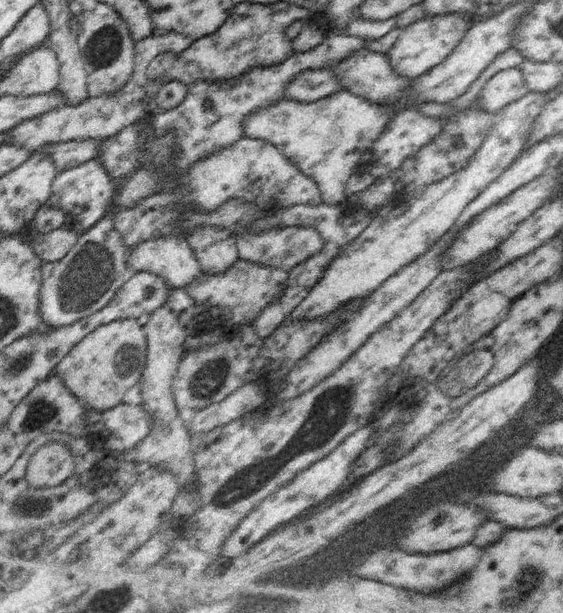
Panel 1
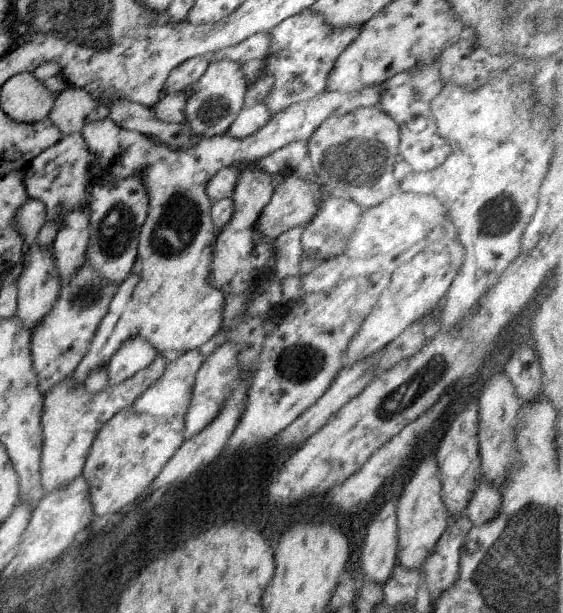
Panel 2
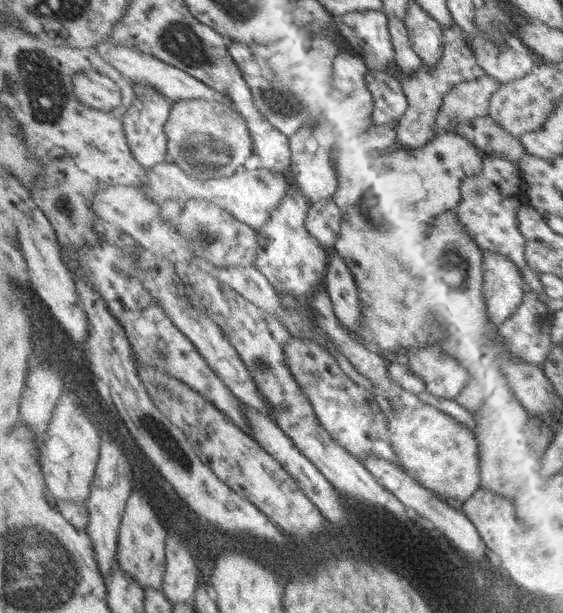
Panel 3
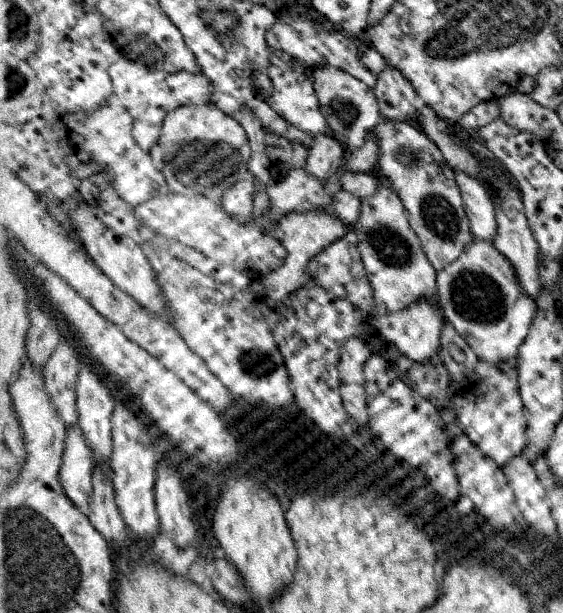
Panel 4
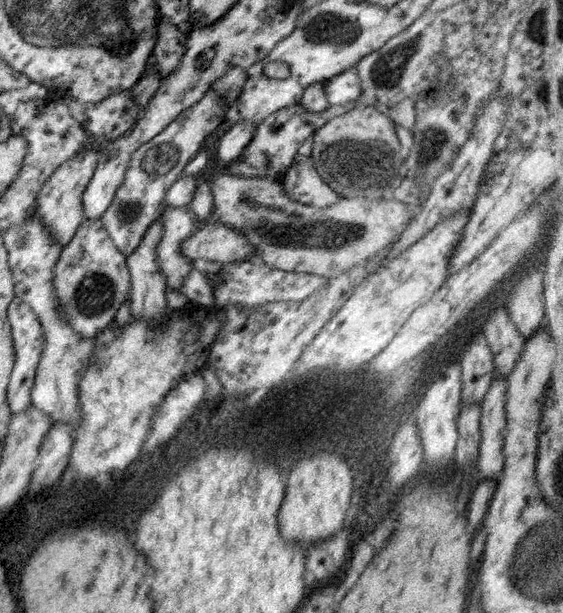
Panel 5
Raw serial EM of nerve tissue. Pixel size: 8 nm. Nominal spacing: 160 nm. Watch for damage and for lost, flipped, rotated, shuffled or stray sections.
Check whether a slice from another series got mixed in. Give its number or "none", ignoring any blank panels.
none

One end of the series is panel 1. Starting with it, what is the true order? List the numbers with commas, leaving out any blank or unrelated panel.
1, 3, 2, 4, 5

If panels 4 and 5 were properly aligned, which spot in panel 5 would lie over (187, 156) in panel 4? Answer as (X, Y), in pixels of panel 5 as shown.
(377, 159)

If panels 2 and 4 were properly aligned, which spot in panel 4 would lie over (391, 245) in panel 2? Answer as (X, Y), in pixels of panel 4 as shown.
(171, 245)

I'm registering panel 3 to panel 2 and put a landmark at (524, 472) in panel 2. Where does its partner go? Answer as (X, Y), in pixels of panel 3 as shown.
(40, 466)

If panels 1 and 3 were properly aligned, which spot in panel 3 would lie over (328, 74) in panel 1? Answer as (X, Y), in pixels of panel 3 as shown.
(522, 331)

